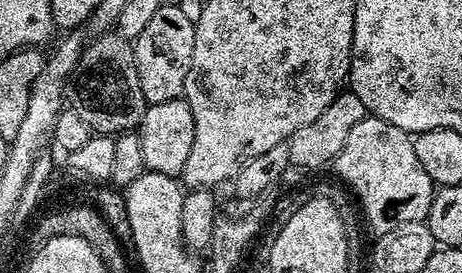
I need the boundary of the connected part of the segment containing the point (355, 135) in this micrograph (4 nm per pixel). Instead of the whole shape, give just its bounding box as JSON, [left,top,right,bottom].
[333,114,437,230]

